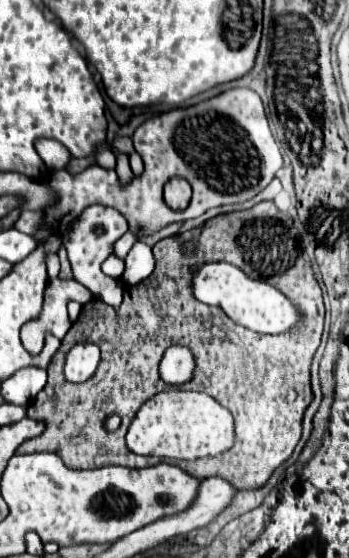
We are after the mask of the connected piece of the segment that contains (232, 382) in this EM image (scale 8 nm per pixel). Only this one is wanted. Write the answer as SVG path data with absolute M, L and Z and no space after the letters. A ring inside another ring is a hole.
M262 201L254 205L252 209L246 211L234 211L226 215L218 215L210 221L206 221L202 227L194 231L180 233L178 237L166 237L158 241L154 247L154 259L156 267L152 275L138 285L128 285L124 287L124 301L120 307L110 307L102 303L100 299L88 301L82 311L78 321L72 325L66 315L64 319L52 319L52 329L70 329L66 331L66 337L62 339L62 345L58 353L52 357L48 365L48 383L46 387L38 393L34 403L28 407L28 417L44 421L44 433L22 443L16 453L38 453L38 451L50 451L58 453L64 463L72 469L96 469L96 467L106 467L106 465L122 465L122 467L150 467L156 463L162 463L162 459L152 459L152 457L140 457L128 451L124 443L126 429L130 421L134 419L136 411L144 405L144 401L152 399L156 393L164 389L186 389L186 391L202 391L212 395L220 405L230 409L236 421L236 445L232 451L226 451L222 457L216 459L206 459L206 461L180 461L180 469L188 471L192 477L204 481L208 477L222 477L232 483L236 491L254 491L266 485L266 481L272 477L274 469L280 467L288 457L294 453L300 437L302 437L302 417L306 407L310 405L314 393L310 385L310 365L314 359L314 353L320 345L320 335L322 335L322 323L324 323L324 303L322 303L322 291L314 279L314 273L310 269L310 261L304 259L304 253L300 249L300 237L296 233L296 227L290 219L286 219L272 201ZM188 241L198 241L198 247L190 253L184 251L184 243ZM208 261L228 261L236 267L240 267L246 275L254 275L260 279L266 279L272 283L276 289L280 289L286 297L292 297L294 303L300 303L302 313L304 313L304 323L302 331L290 331L284 335L260 335L252 333L250 329L244 329L242 325L232 323L228 315L220 307L210 307L204 305L196 299L192 299L190 293L190 279L192 275ZM76 343L98 343L102 351L100 365L96 373L86 381L86 383L70 383L64 379L64 357L66 353L76 345ZM170 345L184 345L192 351L196 369L194 377L188 383L182 385L168 385L162 381L158 373L160 359L164 351ZM110 415L120 415L122 423L116 431L106 429L106 419Z

